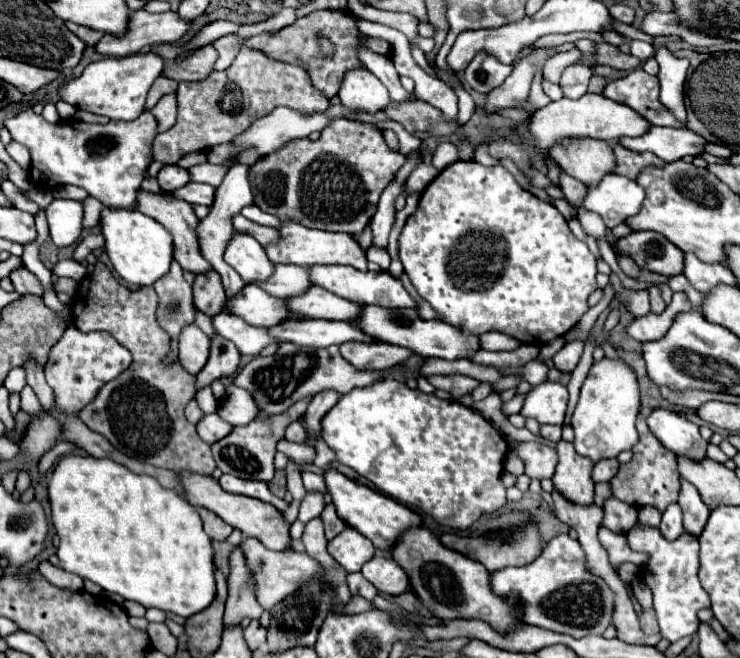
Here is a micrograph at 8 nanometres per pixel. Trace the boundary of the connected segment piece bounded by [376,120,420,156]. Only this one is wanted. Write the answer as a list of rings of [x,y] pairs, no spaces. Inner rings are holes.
[[[390,120],[379,122],[376,125],[380,129],[391,129],[397,134],[399,139],[399,152],[402,152],[404,156],[406,156],[412,148],[416,148],[416,146],[420,144],[420,140],[418,140],[418,138],[414,138],[414,136],[405,130],[405,128],[398,122]]]

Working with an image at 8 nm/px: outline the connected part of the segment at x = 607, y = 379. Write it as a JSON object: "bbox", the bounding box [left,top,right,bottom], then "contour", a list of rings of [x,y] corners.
{"bbox":[572,358,640,462],"contour":[[[602,358],[592,364],[582,390],[576,410],[572,414],[574,448],[580,456],[598,462],[602,458],[616,458],[620,452],[630,450],[638,442],[636,416],[640,408],[640,390],[636,374],[622,360]]]}

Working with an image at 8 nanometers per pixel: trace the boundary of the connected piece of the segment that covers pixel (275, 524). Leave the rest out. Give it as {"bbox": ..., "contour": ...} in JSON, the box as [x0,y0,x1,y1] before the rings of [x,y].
{"bbox":[178,472,290,550],"contour":[[[182,472],[182,474],[178,474],[178,480],[182,482],[184,496],[192,506],[204,506],[204,508],[212,510],[224,522],[238,528],[244,536],[258,538],[270,550],[286,550],[286,548],[290,548],[288,524],[284,522],[282,514],[274,506],[266,506],[266,502],[260,502],[256,498],[230,494],[230,492],[222,490],[222,486],[218,486],[218,480],[212,478],[212,476],[200,476],[200,474],[194,474],[194,472]]]}

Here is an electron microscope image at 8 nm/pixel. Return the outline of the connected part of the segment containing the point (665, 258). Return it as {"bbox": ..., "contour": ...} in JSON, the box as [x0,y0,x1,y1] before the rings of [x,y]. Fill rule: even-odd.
{"bbox":[612,232,684,276],"contour":[[[632,232],[620,238],[612,250],[632,258],[640,268],[662,276],[678,276],[684,268],[684,252],[658,232]]]}

